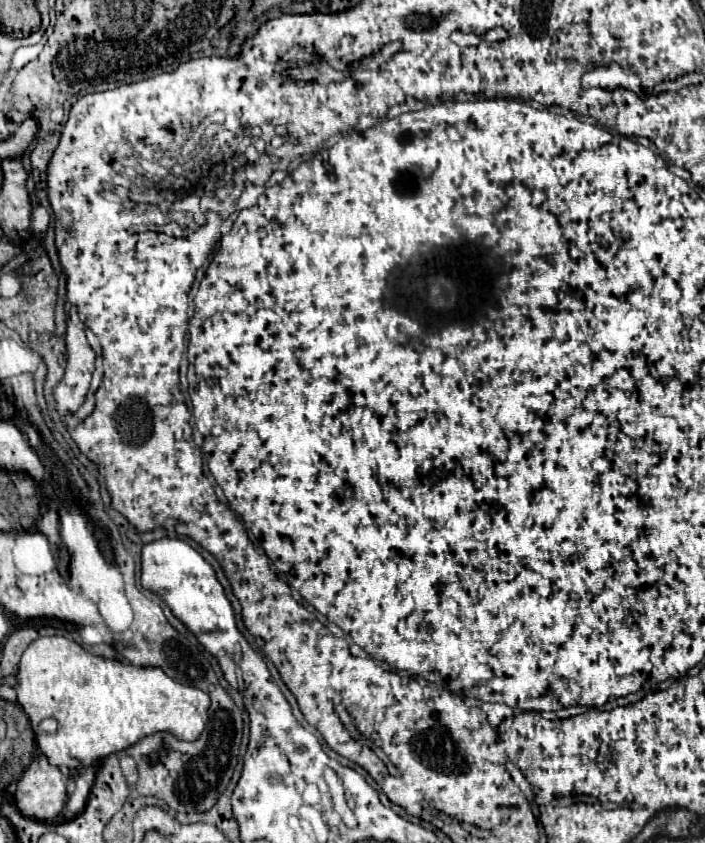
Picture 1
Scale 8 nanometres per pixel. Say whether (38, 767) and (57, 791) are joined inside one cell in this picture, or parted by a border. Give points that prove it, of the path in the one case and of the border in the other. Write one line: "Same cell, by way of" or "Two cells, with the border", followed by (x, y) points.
Same cell, by way of (45, 782)

